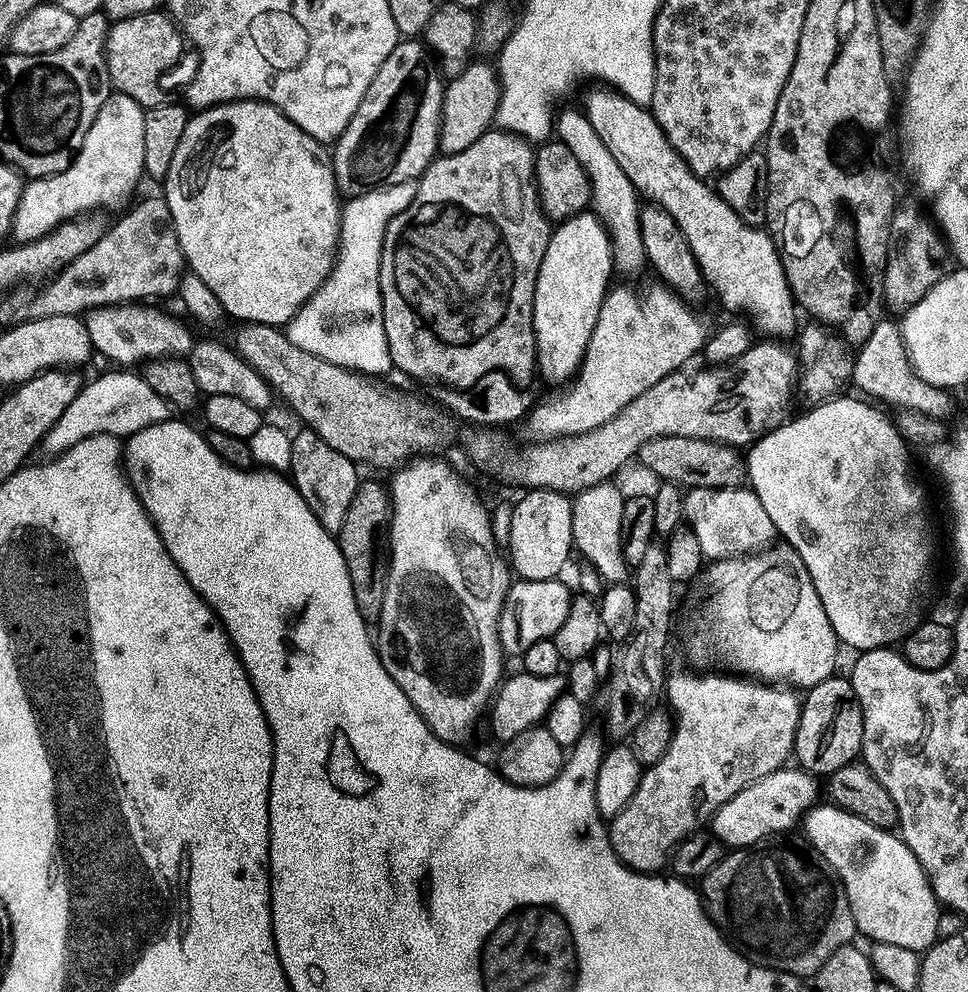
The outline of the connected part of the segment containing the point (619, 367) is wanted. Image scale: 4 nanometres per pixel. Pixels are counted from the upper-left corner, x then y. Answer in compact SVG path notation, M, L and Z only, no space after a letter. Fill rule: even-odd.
M656 282L649 292L639 296L632 288L613 287L604 297L598 322L590 334L590 342L584 351L584 361L574 379L557 396L544 400L527 413L528 428L541 441L561 436L576 436L602 426L614 418L627 403L638 398L644 390L649 390L671 372L683 369L692 355L699 353L706 343L704 324L687 308L685 301L663 283Z

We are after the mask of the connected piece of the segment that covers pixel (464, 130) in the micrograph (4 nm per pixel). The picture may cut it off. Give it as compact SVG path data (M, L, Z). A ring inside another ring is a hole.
M486 61L469 62L459 69L453 80L447 81L444 89L444 105L440 115L440 146L443 155L458 154L478 138L482 138L493 127L498 102L500 101L500 73Z

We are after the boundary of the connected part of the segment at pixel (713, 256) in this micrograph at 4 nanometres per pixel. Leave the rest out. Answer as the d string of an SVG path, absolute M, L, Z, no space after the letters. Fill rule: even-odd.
M596 86L596 89L585 98L582 103L582 111L588 117L590 126L602 138L606 150L614 154L614 162L626 170L626 178L636 187L641 197L647 198L651 203L659 204L678 222L690 250L700 267L700 273L709 285L716 287L716 296L732 312L745 312L756 319L754 328L764 338L784 338L797 331L796 312L798 305L792 297L792 291L788 285L788 279L784 273L784 261L780 255L780 249L773 237L763 227L748 224L724 199L719 191L712 188L707 179L695 176L686 166L686 162L674 150L674 146L668 140L668 136L660 129L658 122L652 117L647 107L635 104L633 100L623 96L622 93L608 86Z

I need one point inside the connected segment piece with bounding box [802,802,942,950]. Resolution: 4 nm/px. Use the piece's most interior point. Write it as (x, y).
(890, 896)

